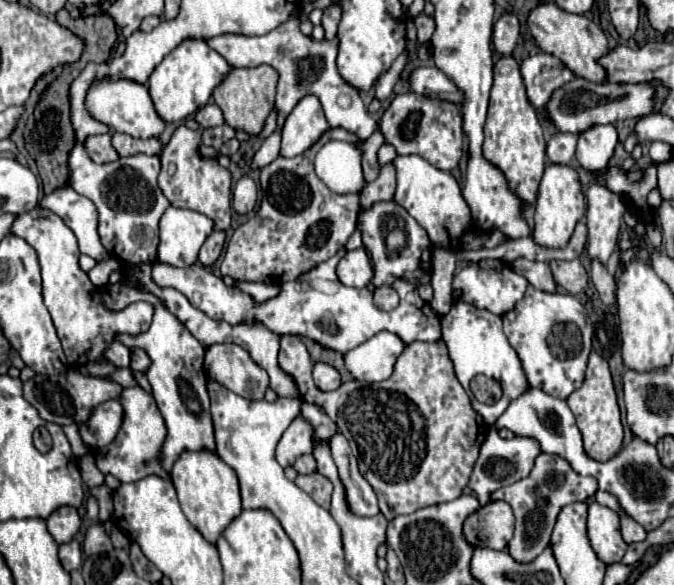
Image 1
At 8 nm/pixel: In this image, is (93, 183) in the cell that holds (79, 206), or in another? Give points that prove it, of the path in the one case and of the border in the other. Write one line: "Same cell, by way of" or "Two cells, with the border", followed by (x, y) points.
Two cells, with the border (68, 184), (76, 193), (88, 197), (96, 205), (99, 215), (98, 233), (100, 234), (102, 245), (104, 245), (111, 256)

